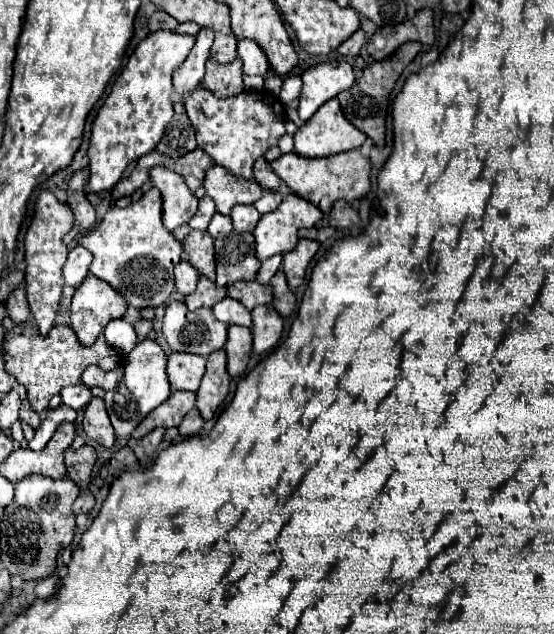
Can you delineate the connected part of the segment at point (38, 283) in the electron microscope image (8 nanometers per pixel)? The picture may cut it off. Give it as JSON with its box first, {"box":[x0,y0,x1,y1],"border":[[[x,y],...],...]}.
{"box":[25,192,73,336],"border":[[[41,192],[35,202],[35,212],[31,218],[31,226],[25,232],[25,290],[27,290],[27,302],[31,308],[31,316],[37,322],[37,328],[43,336],[55,326],[55,316],[59,308],[59,298],[63,290],[63,274],[61,268],[67,260],[67,246],[63,242],[63,236],[73,226],[73,212],[69,206],[61,204],[51,192]]]}

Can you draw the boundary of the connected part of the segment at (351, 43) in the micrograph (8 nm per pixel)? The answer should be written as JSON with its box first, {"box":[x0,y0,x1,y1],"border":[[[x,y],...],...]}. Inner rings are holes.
{"box":[337,30,365,56],"border":[[[357,30],[353,36],[349,36],[349,38],[337,48],[337,52],[339,52],[341,56],[357,56],[363,44],[365,44],[365,32],[363,32],[363,30]]]}

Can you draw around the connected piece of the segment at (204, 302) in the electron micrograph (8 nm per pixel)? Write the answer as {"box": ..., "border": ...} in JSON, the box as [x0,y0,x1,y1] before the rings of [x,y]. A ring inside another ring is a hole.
{"box":[185,274,227,310],"border":[[[201,274],[199,282],[197,282],[197,290],[185,298],[185,304],[191,310],[203,308],[203,306],[211,308],[213,304],[217,304],[219,300],[225,298],[225,290],[227,288],[219,288],[215,282],[211,282],[207,276]]]}

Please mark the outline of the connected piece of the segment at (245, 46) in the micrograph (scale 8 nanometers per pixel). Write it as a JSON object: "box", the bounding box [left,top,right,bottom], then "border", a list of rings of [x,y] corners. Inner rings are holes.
{"box":[237,40,269,76],"border":[[[239,40],[237,54],[243,62],[245,74],[259,74],[259,76],[267,74],[267,70],[269,70],[267,56],[263,54],[263,50],[253,40]]]}

